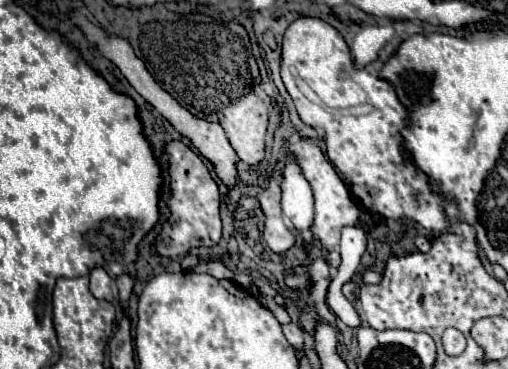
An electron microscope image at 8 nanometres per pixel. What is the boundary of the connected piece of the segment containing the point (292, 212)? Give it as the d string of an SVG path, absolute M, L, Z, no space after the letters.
M285 165L285 181L281 189L285 217L295 229L307 231L309 225L313 225L313 193L305 177L301 177L301 169L297 169L297 165Z

